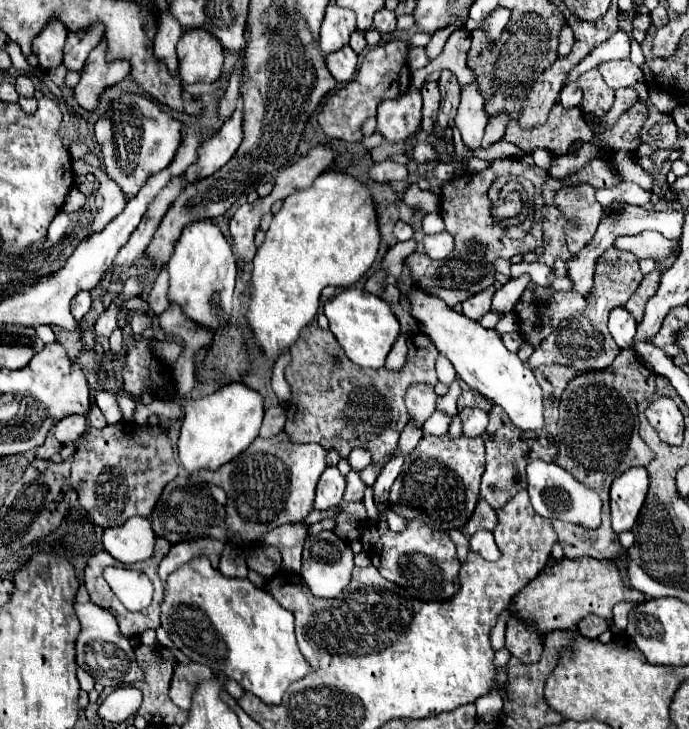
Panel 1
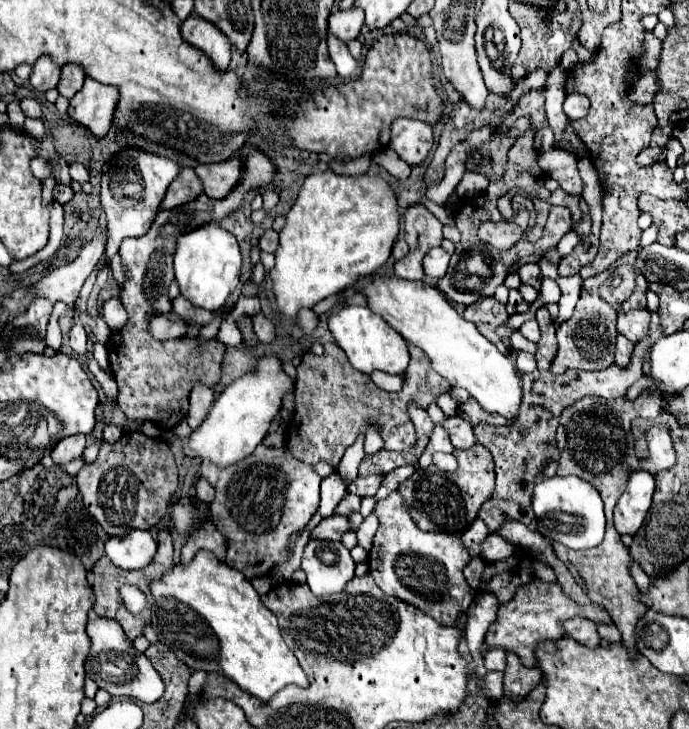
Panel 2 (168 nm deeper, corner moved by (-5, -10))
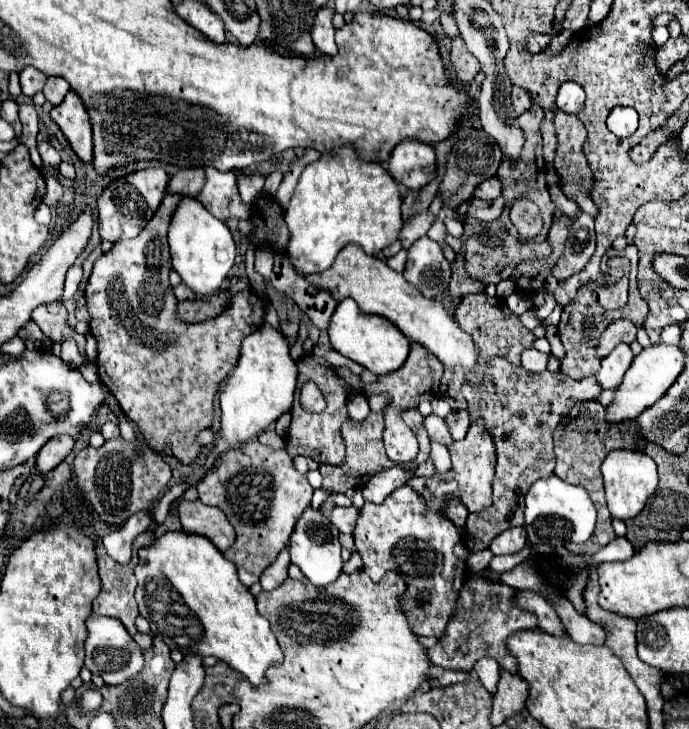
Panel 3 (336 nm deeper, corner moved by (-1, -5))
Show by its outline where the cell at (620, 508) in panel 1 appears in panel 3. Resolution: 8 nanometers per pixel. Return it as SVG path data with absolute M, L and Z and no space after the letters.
M613 450L607 454L603 466L601 466L603 478L605 478L605 496L607 496L607 508L613 518L617 520L631 520L637 516L647 498L655 492L657 488L657 466L653 458L649 458L643 452L633 452L633 450Z

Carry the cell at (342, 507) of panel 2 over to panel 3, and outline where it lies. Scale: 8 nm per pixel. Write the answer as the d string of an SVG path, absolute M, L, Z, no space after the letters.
M331 494L331 496L325 500L325 504L321 506L321 512L327 514L333 506L351 506L351 502L349 502L349 498L343 496L343 494Z

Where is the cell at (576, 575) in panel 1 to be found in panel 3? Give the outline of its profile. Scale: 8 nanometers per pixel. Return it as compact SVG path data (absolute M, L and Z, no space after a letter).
M471 572L461 594L459 594L457 608L455 608L455 618L461 620L459 624L463 626L463 630L459 632L459 638L457 638L451 634L451 628L447 628L447 632L439 640L441 648L429 650L431 662L435 666L447 668L447 670L449 668L451 670L471 670L479 658L491 656L499 662L501 668L515 674L517 672L517 660L513 660L513 654L509 654L509 650L507 650L507 638L519 630L537 628L537 616L529 614L525 610L519 610L519 606L513 602L517 592L519 592L517 588L487 582L481 576Z

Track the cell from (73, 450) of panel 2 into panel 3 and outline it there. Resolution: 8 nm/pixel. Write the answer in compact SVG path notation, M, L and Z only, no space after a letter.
M55 436L51 438L41 452L37 454L37 468L41 472L51 472L59 462L63 462L63 458L73 450L75 440L71 436Z

